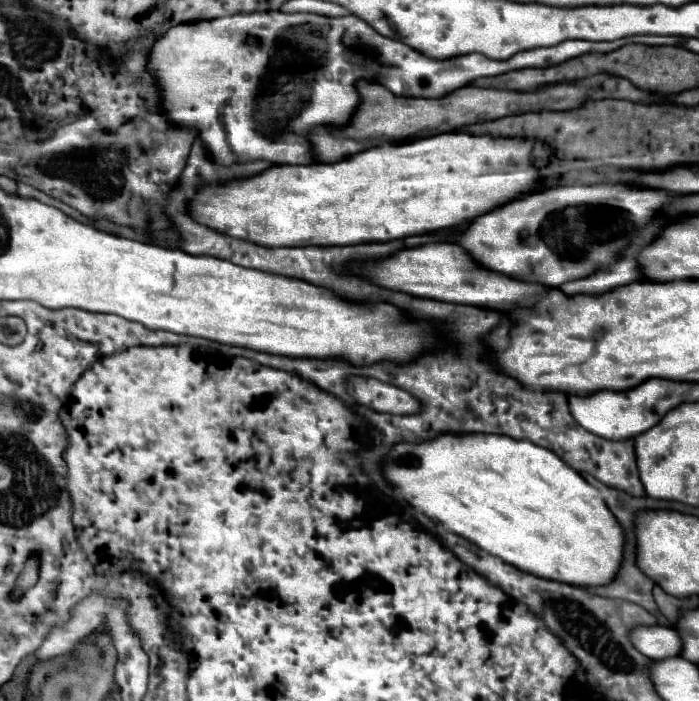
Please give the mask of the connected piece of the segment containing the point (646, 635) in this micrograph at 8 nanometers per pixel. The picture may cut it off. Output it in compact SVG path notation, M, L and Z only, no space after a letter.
M662 625L634 627L630 631L630 643L648 659L666 659L676 657L680 653L680 637L674 629Z

